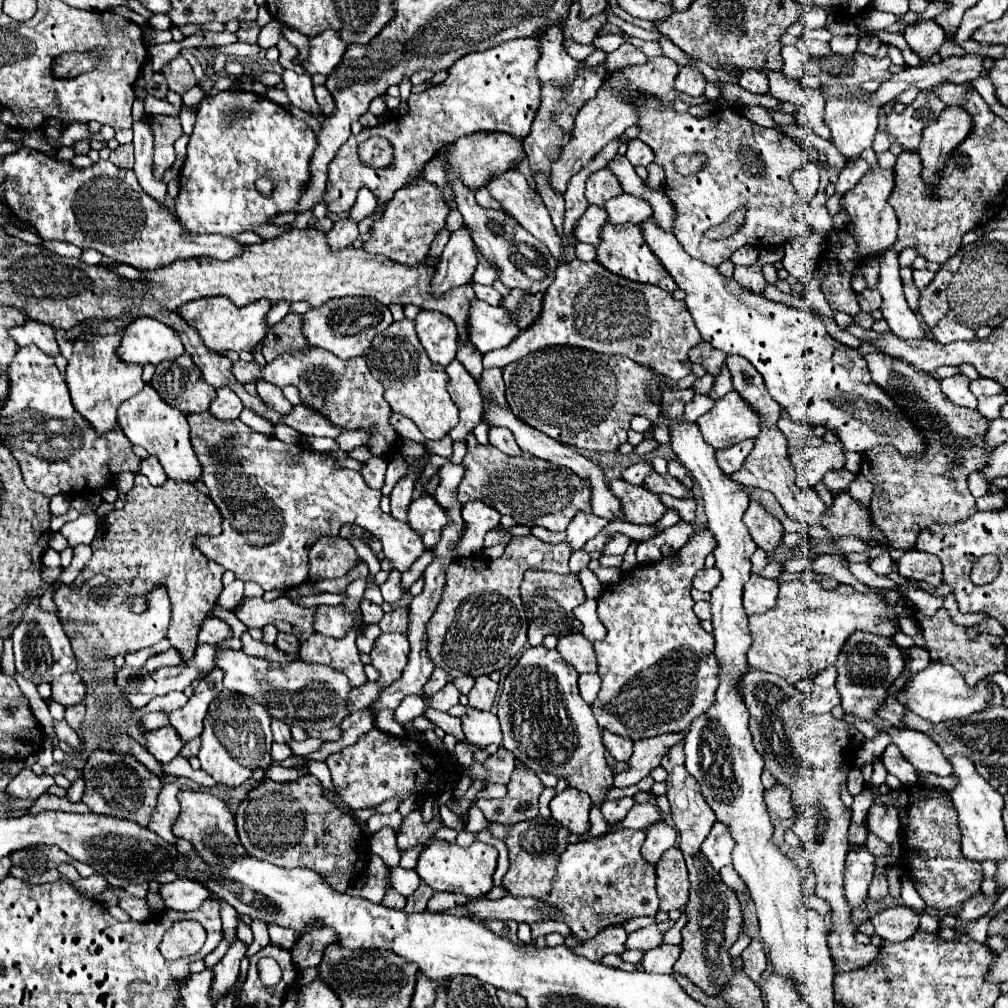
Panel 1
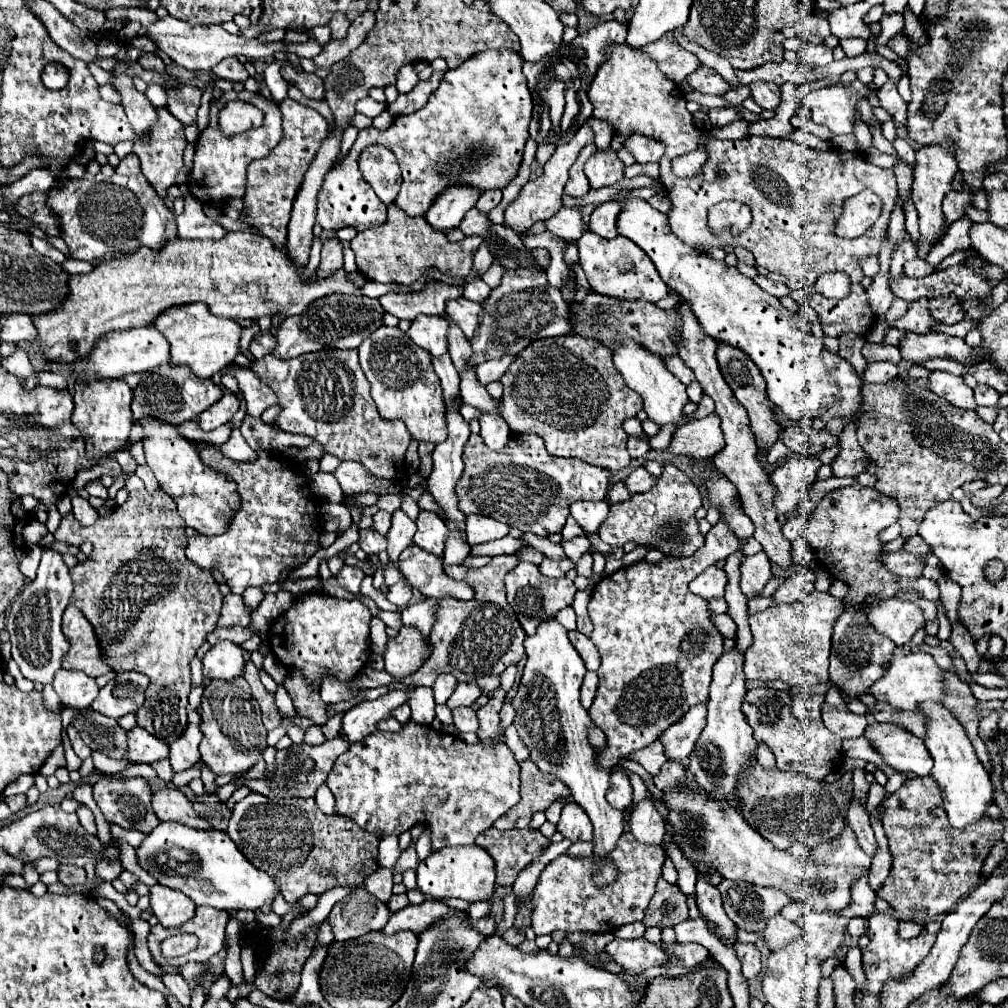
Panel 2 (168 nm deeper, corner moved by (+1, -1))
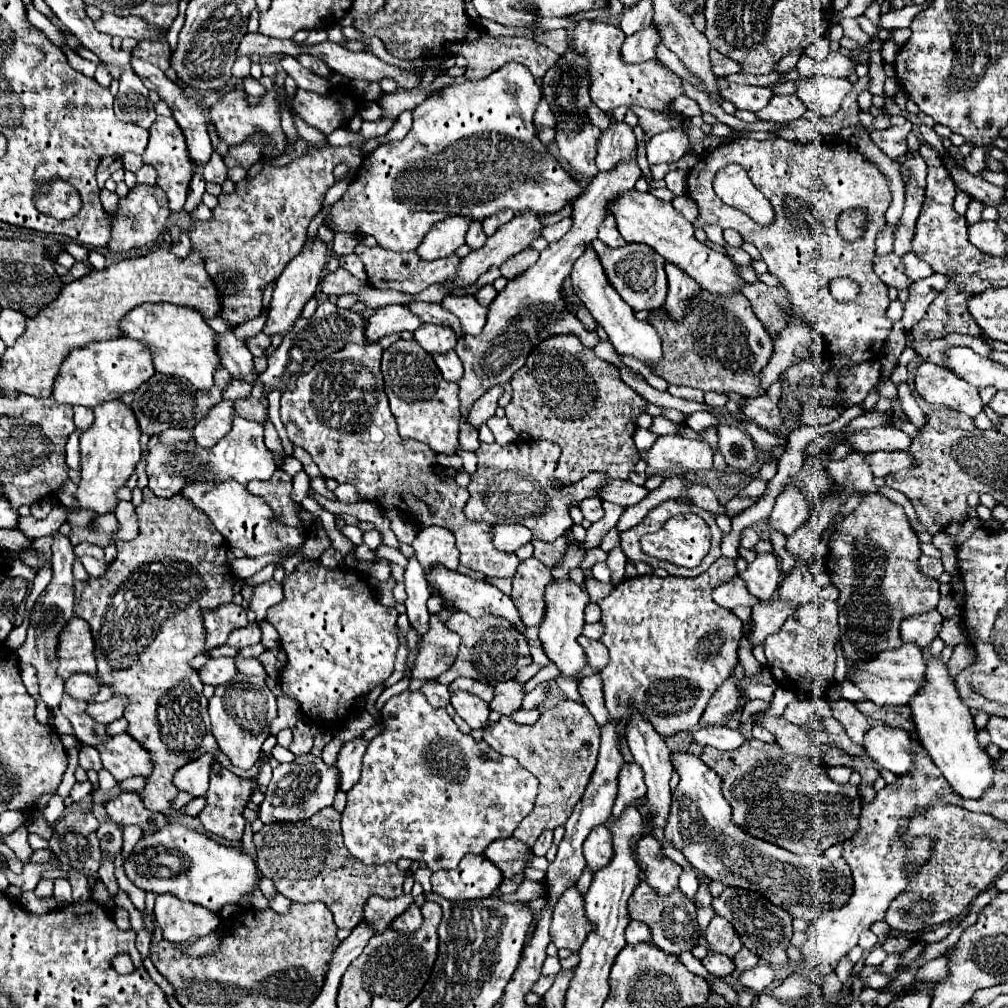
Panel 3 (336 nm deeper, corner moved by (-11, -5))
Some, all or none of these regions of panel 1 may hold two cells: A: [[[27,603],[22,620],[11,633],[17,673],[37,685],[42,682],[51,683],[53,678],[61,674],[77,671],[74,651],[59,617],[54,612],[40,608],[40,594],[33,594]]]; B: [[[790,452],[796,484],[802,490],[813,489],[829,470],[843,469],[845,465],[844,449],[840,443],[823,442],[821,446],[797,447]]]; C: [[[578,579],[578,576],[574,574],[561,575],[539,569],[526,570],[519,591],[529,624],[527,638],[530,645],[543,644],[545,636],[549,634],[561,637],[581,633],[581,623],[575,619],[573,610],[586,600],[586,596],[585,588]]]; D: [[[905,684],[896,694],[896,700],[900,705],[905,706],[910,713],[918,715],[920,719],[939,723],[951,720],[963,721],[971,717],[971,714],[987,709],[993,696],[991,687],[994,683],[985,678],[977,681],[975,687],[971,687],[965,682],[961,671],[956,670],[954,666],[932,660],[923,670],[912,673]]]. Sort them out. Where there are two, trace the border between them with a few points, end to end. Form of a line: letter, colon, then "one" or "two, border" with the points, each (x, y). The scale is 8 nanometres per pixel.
A: one
B: one
C: one
D: one

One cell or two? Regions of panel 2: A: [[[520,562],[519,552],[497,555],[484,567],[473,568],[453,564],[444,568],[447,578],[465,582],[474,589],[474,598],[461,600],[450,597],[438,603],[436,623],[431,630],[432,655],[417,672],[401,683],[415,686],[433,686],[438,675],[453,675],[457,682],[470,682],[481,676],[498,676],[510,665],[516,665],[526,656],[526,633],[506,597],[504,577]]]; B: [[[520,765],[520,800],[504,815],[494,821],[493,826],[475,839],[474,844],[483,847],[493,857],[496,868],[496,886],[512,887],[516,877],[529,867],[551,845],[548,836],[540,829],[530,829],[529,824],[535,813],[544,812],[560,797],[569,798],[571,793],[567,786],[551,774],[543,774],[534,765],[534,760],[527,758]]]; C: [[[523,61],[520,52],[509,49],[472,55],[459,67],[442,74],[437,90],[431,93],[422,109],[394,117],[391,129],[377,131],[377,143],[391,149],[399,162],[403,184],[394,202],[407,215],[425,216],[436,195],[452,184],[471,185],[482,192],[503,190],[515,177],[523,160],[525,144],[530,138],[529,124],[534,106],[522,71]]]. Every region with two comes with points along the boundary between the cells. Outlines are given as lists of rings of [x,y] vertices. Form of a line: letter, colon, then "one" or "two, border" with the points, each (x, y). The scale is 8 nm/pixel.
A: one
B: two, border (527, 826), (508, 829), (492, 827)
C: one

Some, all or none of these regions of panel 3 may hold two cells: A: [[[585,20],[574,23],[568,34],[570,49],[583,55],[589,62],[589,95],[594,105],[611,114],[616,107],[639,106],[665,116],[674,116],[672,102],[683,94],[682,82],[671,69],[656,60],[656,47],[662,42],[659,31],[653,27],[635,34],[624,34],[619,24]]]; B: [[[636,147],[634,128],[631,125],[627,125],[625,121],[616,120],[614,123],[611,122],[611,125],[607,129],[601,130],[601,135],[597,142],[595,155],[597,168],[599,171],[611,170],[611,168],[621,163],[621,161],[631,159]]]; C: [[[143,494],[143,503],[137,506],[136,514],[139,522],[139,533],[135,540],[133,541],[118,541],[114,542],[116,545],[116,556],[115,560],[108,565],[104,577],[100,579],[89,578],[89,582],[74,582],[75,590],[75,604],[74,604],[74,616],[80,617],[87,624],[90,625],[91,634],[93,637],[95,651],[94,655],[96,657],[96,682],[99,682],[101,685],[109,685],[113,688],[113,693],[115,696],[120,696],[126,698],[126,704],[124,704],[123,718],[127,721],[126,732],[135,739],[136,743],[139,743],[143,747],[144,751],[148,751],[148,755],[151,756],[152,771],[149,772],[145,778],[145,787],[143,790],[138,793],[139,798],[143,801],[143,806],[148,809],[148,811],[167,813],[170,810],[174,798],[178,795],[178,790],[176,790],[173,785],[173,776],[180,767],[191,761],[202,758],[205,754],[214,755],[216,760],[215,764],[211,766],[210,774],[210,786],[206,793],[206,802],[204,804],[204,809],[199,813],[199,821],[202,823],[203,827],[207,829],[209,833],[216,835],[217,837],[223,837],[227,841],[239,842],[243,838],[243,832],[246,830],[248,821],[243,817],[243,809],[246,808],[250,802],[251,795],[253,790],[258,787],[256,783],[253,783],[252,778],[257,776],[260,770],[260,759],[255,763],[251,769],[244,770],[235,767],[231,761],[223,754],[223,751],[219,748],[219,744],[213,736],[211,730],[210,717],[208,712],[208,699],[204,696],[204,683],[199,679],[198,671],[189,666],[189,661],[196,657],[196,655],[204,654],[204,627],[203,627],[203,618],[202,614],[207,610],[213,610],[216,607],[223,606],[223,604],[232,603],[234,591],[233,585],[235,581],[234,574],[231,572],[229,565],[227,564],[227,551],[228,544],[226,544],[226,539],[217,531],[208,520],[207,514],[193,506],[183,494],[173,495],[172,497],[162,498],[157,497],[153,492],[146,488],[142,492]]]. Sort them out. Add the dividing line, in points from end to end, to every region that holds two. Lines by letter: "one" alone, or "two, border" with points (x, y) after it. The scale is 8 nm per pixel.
A: two, border (626, 35), (619, 47), (620, 56), (624, 62), (637, 63), (651, 59), (655, 60)
B: one
C: two, border (216, 762), (219, 762), (240, 777), (250, 780)

